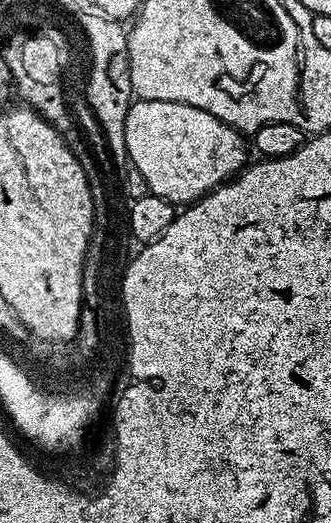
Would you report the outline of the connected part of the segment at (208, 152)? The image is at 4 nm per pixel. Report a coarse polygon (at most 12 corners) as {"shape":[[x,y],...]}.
{"shape":[[138,99],[126,159],[149,194],[192,204],[248,163],[204,109]]}

